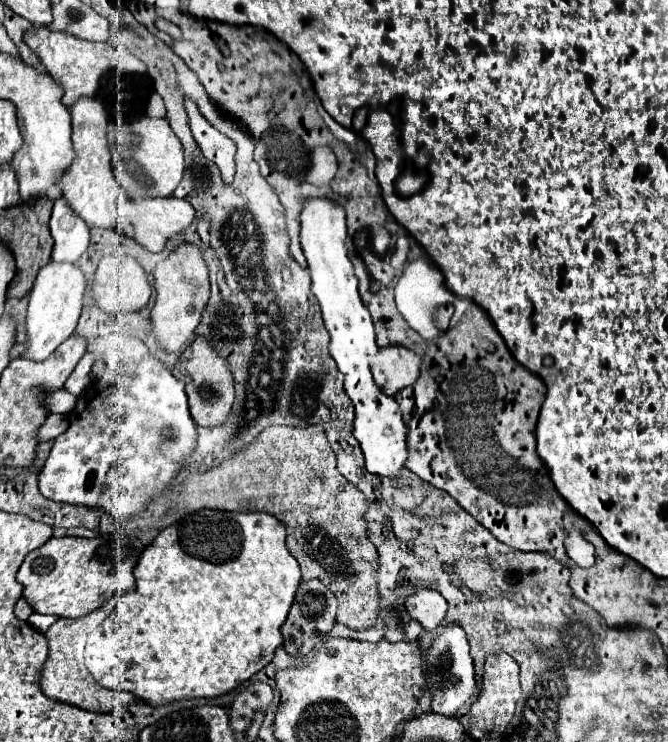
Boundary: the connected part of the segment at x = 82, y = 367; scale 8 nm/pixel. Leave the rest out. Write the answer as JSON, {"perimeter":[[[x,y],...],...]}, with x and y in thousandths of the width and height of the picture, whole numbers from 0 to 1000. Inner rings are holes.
{"perimeter":[[[129,476],[126,484],[117,489],[117,495],[111,497],[111,503],[105,505],[105,511],[99,513],[96,524],[105,527],[109,532],[123,532],[126,527],[130,527],[135,522],[135,497],[141,492],[141,478],[138,476]]]}

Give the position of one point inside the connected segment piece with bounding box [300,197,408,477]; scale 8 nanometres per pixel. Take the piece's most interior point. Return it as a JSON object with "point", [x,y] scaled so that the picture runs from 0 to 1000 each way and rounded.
{"point":[569,578]}

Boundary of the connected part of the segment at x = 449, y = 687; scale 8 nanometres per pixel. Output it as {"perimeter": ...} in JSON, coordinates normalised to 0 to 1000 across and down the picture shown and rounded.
{"perimeter":[[[674,840],[647,867],[644,880],[638,883],[638,896],[641,904],[650,915],[650,942],[647,942],[647,958],[656,964],[668,964],[677,966],[686,961],[689,953],[695,953],[704,939],[713,934],[713,918],[710,918],[710,896],[707,896],[707,885],[704,885],[704,872],[701,872],[701,861],[698,853],[689,842]]]}

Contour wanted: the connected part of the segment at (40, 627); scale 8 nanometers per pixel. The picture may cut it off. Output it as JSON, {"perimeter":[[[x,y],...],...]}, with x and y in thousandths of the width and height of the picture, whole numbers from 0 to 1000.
{"perimeter":[[[48,826],[45,829],[45,834],[42,834],[42,840],[54,848],[54,850],[60,850],[60,853],[66,853],[81,837],[84,837],[87,832],[84,829],[60,829],[60,826]]]}

